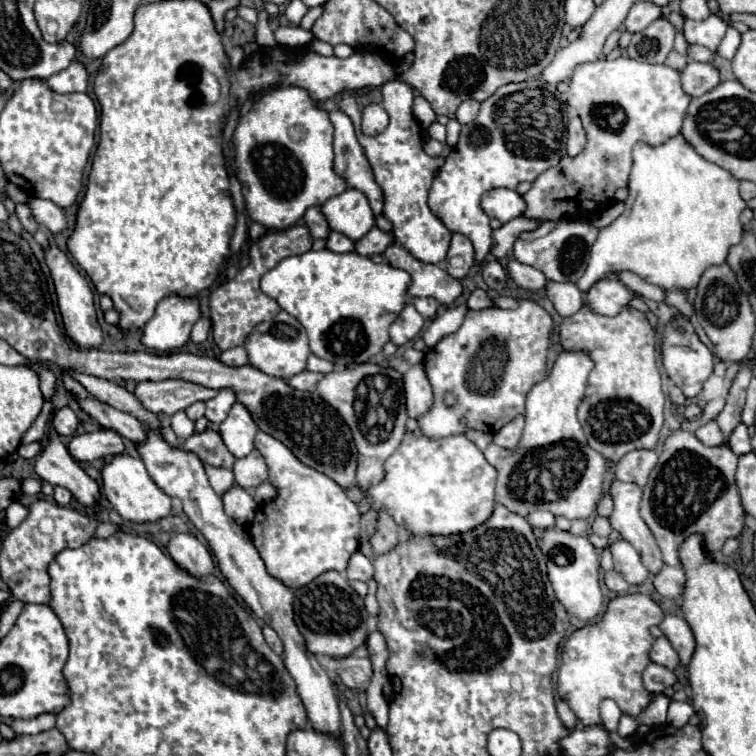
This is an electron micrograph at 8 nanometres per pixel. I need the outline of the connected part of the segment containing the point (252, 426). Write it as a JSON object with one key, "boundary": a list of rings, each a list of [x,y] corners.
{"boundary":[[[234,403],[226,421],[220,425],[220,435],[234,457],[246,457],[254,449],[258,427],[242,403]]]}

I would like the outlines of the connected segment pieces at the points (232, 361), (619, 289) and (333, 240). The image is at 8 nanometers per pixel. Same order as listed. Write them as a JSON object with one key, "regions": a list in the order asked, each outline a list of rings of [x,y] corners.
{"regions":[[[[232,347],[220,355],[220,361],[230,367],[240,367],[240,365],[248,363],[248,355],[246,355],[244,347]]],[[[600,279],[584,293],[584,305],[598,315],[616,315],[632,299],[632,291],[618,279]]],[[[332,231],[332,233],[328,235],[328,239],[326,239],[326,247],[328,247],[330,251],[334,251],[334,253],[348,253],[348,251],[354,249],[354,241],[348,239],[348,237],[342,235],[342,233]]]]}

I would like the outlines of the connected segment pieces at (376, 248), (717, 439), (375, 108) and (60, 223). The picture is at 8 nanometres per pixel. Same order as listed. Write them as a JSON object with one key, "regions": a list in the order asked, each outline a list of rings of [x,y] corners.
{"regions":[[[[372,227],[362,239],[358,239],[356,241],[356,253],[358,255],[368,255],[368,257],[372,257],[374,253],[384,253],[384,249],[388,247],[388,245],[392,245],[394,243],[394,237],[390,235],[390,233],[384,233],[384,231],[380,231],[378,227]]],[[[712,419],[712,421],[708,421],[706,425],[702,425],[696,433],[694,433],[704,445],[722,445],[724,443],[724,435],[722,435],[722,431],[720,431],[720,427],[718,427],[718,423]]],[[[368,105],[362,111],[362,133],[364,135],[378,135],[388,127],[388,113],[382,109],[382,105]]],[[[30,197],[30,209],[32,209],[32,215],[36,217],[36,221],[42,227],[46,227],[48,231],[60,233],[60,231],[64,231],[68,227],[64,211],[58,205],[54,205],[52,201]]]]}

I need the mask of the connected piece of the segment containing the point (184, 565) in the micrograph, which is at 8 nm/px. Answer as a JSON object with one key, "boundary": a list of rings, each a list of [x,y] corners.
{"boundary":[[[186,533],[172,535],[168,543],[168,553],[174,559],[174,563],[180,569],[188,571],[190,575],[204,577],[214,571],[214,561],[208,549],[194,535],[186,535]]]}

